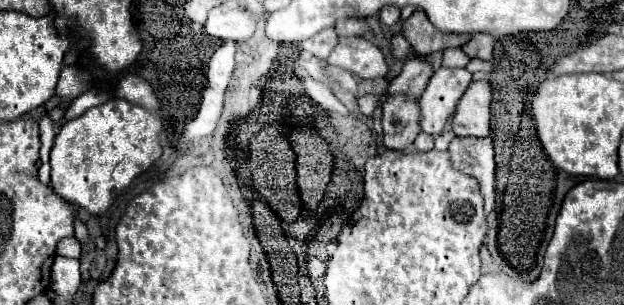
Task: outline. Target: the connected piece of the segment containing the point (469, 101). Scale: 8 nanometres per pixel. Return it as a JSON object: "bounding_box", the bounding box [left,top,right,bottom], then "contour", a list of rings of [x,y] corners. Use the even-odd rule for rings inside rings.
{"bounding_box":[453,81,491,137],"contour":[[[473,81],[457,103],[453,115],[453,133],[457,137],[487,137],[489,135],[489,105],[491,87],[487,81]]]}

